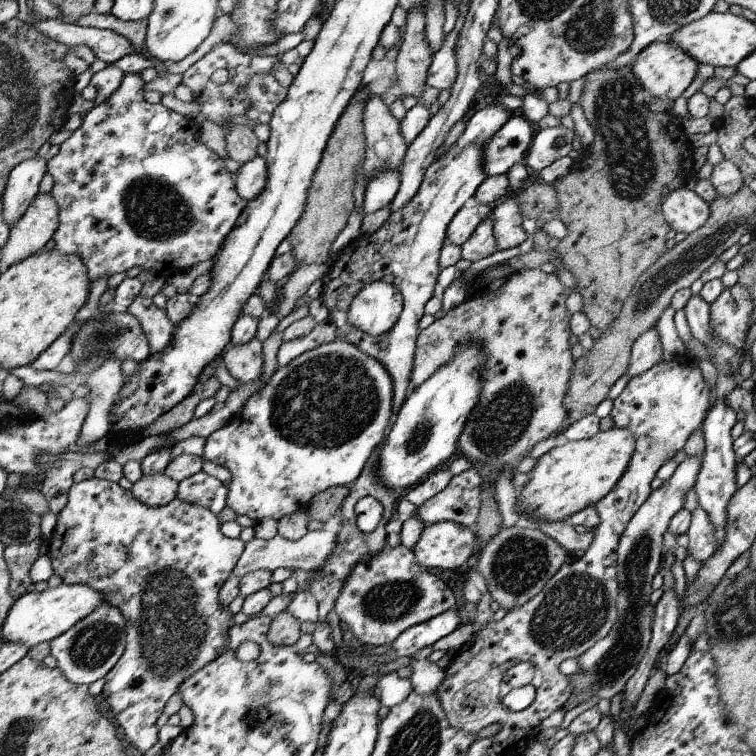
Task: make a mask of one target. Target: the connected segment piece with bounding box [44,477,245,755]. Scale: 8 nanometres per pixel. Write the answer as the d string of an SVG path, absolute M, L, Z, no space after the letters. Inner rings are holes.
M94 477L90 480L84 480L84 482L72 484L70 490L68 490L66 500L66 506L62 508L61 514L58 516L57 524L52 530L51 537L47 540L48 544L44 552L52 562L54 574L60 576L62 582L86 584L86 586L94 587L95 590L100 590L100 594L104 594L107 598L107 603L118 608L126 618L126 649L114 668L105 676L106 683L101 696L108 701L108 706L110 706L114 718L118 720L118 724L126 733L126 739L143 755L142 748L154 748L154 744L157 744L156 732L158 732L158 728L156 728L156 720L160 718L162 708L166 706L168 698L180 688L180 685L183 685L188 677L203 669L210 662L215 662L216 658L219 658L220 654L224 654L224 650L228 649L227 639L230 637L230 631L235 623L232 622L233 616L228 614L228 609L224 608L219 595L222 593L224 582L227 582L227 579L231 577L239 563L239 559L243 557L245 543L240 539L232 539L224 535L218 516L212 514L206 508L184 502L180 498L174 498L170 504L158 506L158 508L146 506L146 504L135 498L131 490L124 490L118 483L107 479Z

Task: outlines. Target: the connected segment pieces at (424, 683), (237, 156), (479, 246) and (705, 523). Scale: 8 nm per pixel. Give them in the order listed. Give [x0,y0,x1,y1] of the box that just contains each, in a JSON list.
[[411,648,445,696],[226,124,259,165],[461,215,497,263],[687,506,714,565]]

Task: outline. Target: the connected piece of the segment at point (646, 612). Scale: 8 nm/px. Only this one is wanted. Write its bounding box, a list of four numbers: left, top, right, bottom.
[568,454,704,705]

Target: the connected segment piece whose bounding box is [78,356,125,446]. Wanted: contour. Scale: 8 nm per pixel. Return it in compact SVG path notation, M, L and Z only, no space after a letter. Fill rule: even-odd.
M112 356L90 375L90 413L84 421L79 446L94 446L100 438L111 434L110 412L120 402L124 382L121 364Z

